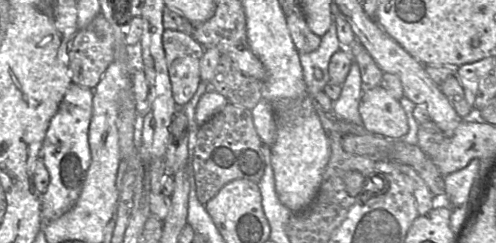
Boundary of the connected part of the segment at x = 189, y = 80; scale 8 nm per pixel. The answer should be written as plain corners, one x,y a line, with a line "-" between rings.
164,30
163,48
177,106
186,104
195,94
200,79
200,60
204,48
192,37
175,30

